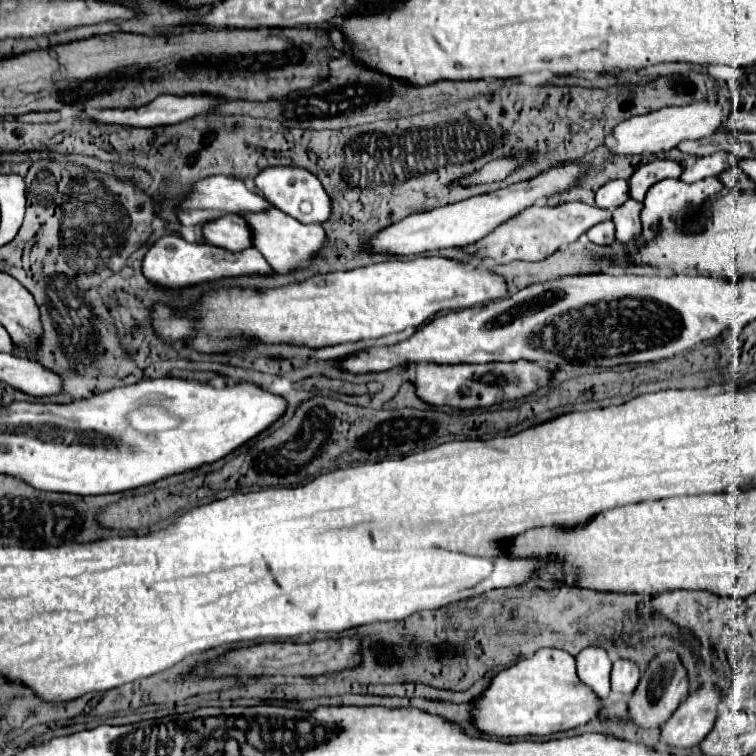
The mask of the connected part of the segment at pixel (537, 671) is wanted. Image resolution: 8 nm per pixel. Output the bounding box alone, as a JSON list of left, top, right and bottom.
[472,648,600,738]

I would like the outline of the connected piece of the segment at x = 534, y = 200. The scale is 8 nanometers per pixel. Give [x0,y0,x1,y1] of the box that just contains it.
[366,164,582,256]

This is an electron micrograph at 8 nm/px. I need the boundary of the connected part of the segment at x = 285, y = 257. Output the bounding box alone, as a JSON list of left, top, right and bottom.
[240,208,326,274]

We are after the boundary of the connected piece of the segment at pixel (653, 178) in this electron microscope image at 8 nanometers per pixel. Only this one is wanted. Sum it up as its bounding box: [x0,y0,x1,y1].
[628,160,682,202]

